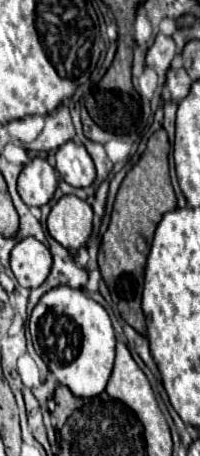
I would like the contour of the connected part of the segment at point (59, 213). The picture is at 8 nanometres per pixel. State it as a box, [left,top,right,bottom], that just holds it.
[47,195,93,253]

